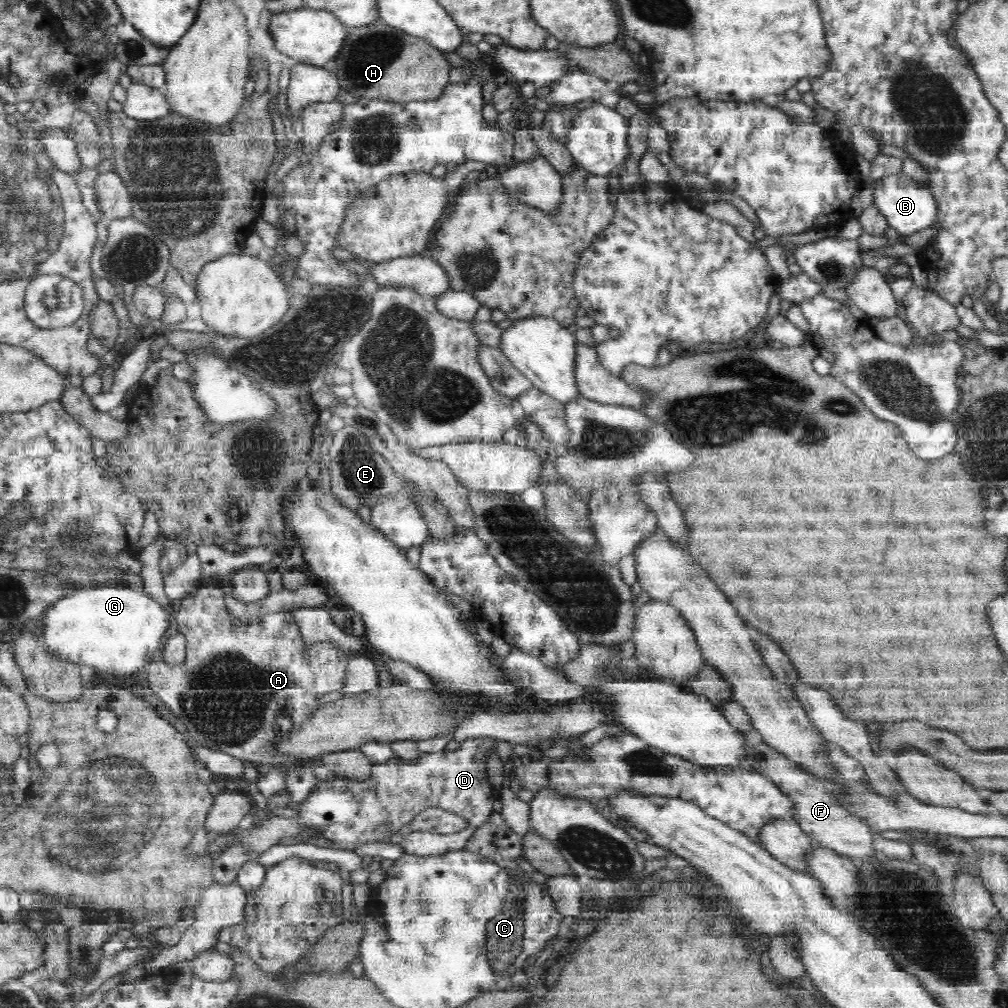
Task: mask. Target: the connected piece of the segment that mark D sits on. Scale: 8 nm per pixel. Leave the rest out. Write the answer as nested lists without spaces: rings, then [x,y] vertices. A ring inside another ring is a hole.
[[[488,736],[469,737],[461,741],[455,751],[440,751],[438,753],[420,753],[415,761],[392,757],[382,764],[374,763],[371,775],[363,781],[343,779],[330,776],[325,781],[319,781],[306,800],[297,806],[298,816],[295,818],[302,827],[318,831],[313,838],[327,838],[334,843],[336,849],[354,851],[360,844],[366,842],[389,842],[400,845],[406,853],[418,856],[436,856],[450,851],[462,850],[473,833],[492,816],[494,800],[492,786],[488,784],[486,760],[494,752],[494,740]],[[440,807],[465,818],[468,827],[454,834],[432,834],[432,832],[412,832],[398,835],[397,832],[412,822],[422,810]]]

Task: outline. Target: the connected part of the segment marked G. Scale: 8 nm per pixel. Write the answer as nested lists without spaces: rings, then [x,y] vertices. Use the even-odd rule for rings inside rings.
[[[105,585],[98,587],[83,587],[82,589],[68,592],[66,596],[57,600],[56,604],[52,604],[52,606],[50,606],[39,618],[39,626],[44,629],[43,639],[46,640],[47,647],[51,649],[52,653],[58,653],[58,655],[64,659],[75,661],[75,663],[81,665],[84,670],[90,670],[90,668],[84,668],[84,666],[92,666],[92,670],[96,670],[96,672],[98,672],[98,670],[108,670],[108,672],[116,672],[116,674],[132,674],[132,672],[136,672],[136,670],[143,670],[148,663],[154,662],[154,652],[162,648],[162,644],[166,640],[166,637],[172,633],[172,613],[172,608],[160,606],[159,601],[150,597],[146,592],[134,590],[130,586]]]

